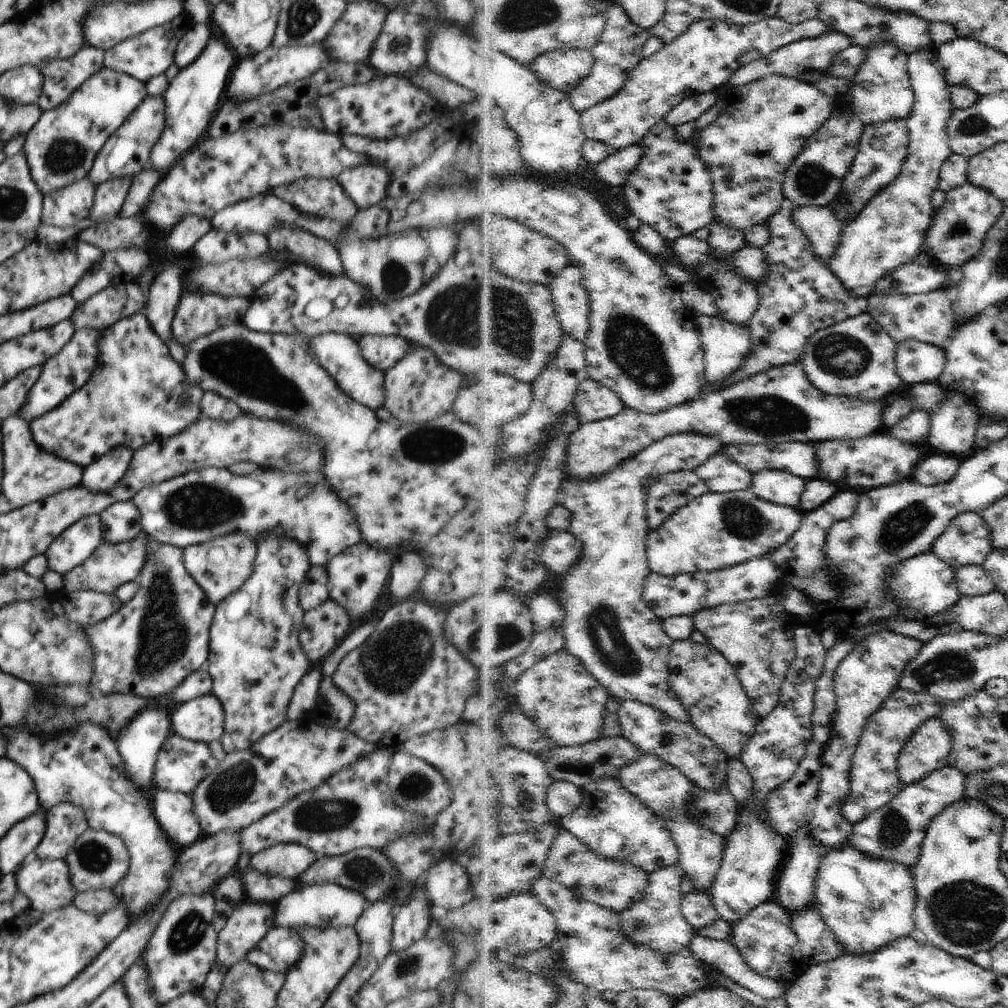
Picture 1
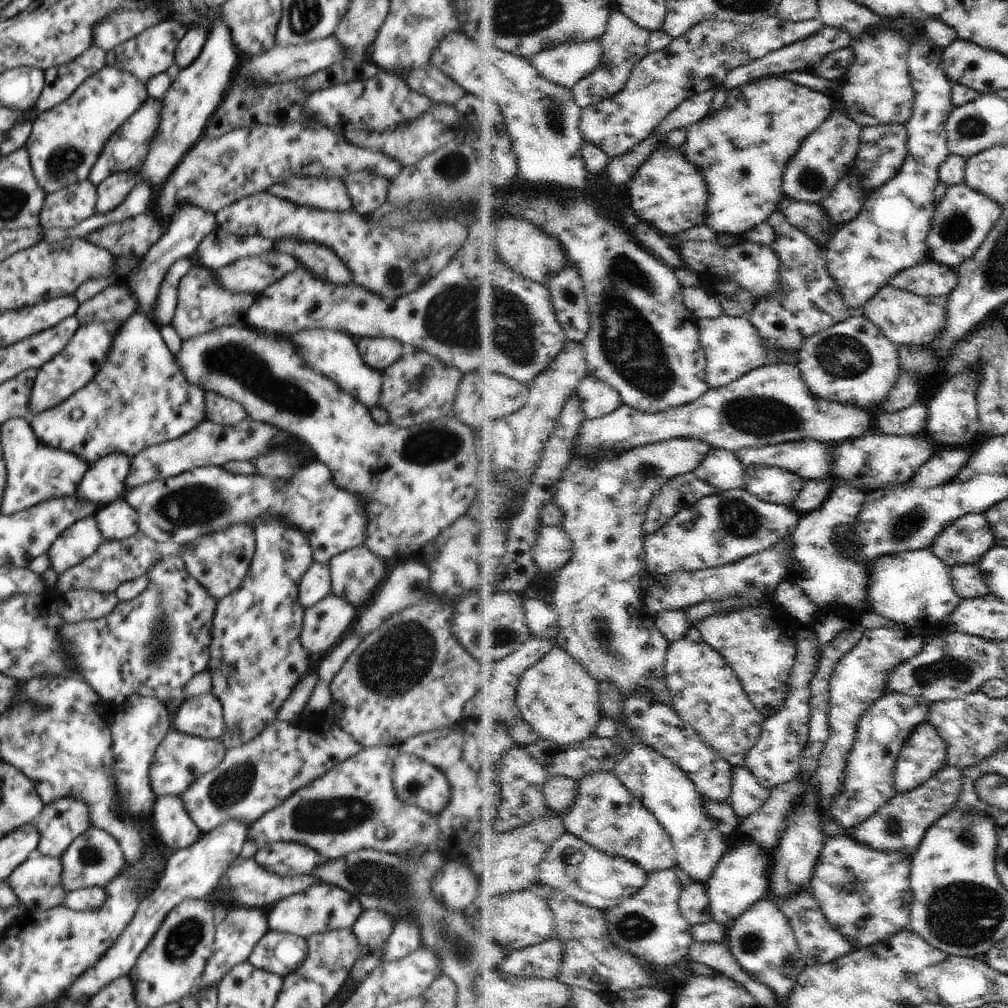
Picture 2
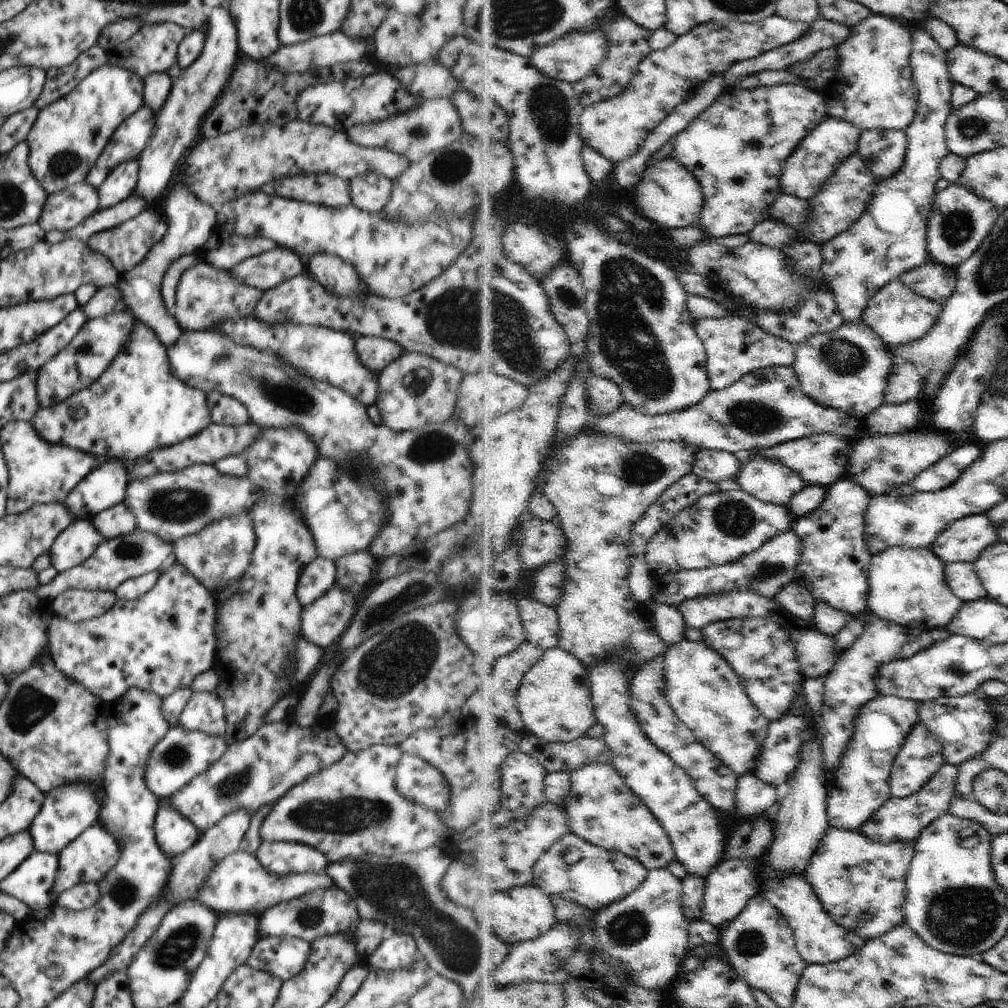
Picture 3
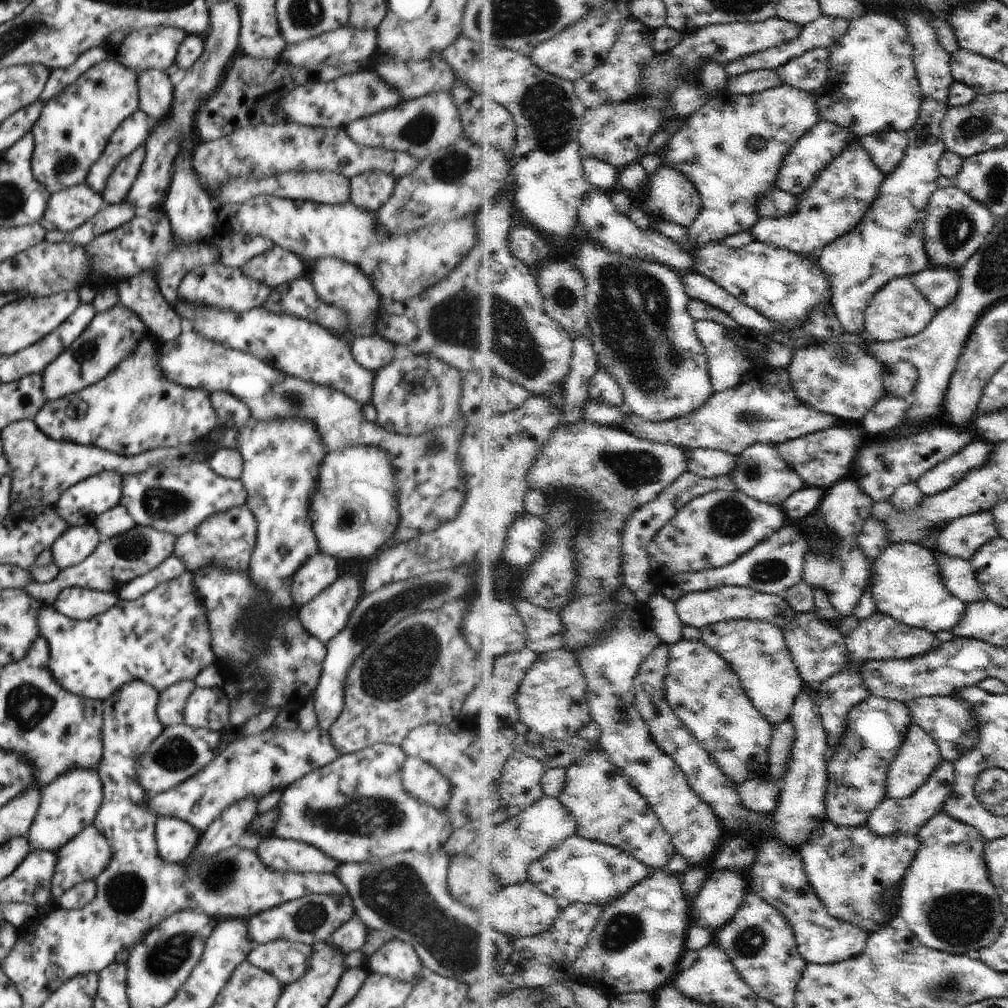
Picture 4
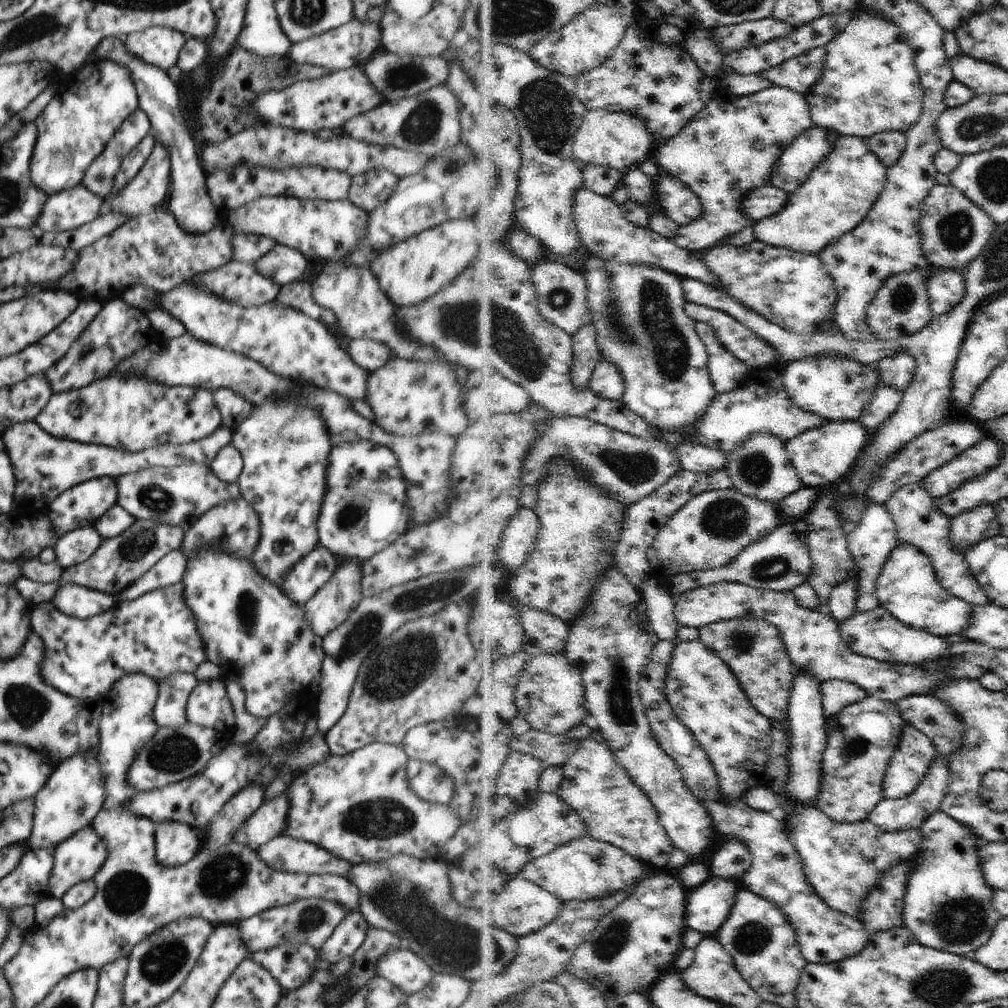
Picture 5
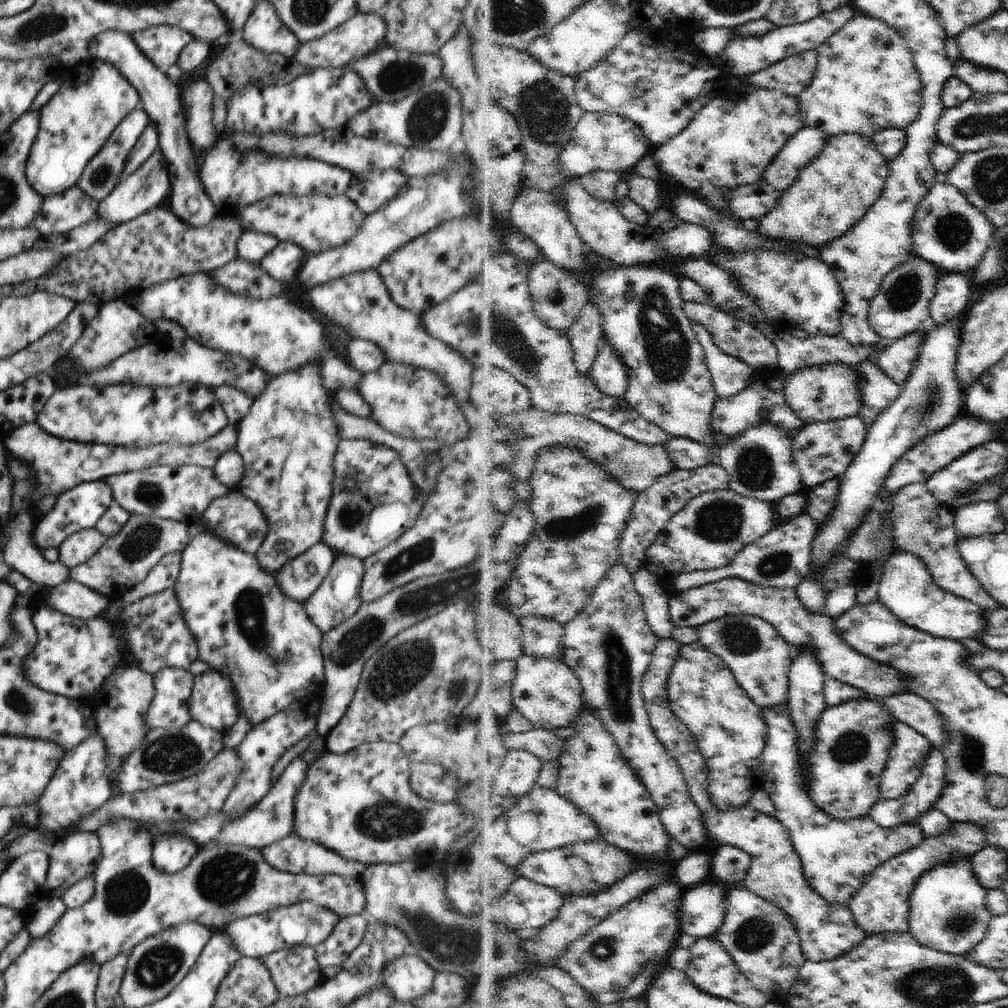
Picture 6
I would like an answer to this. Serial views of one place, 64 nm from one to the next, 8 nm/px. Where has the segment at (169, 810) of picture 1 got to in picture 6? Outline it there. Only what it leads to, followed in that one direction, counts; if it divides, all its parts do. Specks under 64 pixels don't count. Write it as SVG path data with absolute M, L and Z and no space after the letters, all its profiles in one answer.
M182 833L164 834L154 842L154 866L164 872L178 872L196 856L199 846Z

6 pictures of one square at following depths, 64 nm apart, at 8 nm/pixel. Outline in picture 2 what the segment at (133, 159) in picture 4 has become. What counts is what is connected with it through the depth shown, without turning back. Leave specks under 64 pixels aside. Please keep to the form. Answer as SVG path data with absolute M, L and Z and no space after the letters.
M122 171L111 174L97 186L95 213L105 215L118 208L137 183L138 171Z

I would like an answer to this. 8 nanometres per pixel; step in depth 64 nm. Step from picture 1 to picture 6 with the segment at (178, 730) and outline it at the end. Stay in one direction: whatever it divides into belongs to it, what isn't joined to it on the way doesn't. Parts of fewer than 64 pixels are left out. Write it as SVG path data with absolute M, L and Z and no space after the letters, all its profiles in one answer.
M212 668L194 677L189 715L206 728L227 732L238 718L232 681Z

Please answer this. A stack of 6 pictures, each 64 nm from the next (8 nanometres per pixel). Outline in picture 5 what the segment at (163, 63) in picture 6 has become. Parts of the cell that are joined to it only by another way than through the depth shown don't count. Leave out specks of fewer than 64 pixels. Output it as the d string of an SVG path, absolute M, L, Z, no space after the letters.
M151 26L123 38L132 55L163 71L177 64L180 46L186 41L186 36L179 30L161 26Z

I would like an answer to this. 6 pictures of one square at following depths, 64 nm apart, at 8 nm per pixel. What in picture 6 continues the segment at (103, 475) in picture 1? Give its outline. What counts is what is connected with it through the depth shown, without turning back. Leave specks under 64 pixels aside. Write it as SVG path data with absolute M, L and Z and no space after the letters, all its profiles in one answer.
M86 481L76 485L74 488L59 494L56 497L55 505L52 509L36 522L36 528L32 532L34 544L44 550L50 547L59 548L59 544L71 534L79 530L91 529L100 520L100 517L108 510L112 504L113 492L106 481Z

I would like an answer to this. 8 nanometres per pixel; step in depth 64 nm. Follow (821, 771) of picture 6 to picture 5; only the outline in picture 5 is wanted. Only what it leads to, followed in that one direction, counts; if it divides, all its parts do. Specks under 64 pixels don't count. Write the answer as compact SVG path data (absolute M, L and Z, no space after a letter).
M870 695L866 700L853 704L843 713L829 720L830 745L824 759L823 794L819 800L819 808L828 816L841 823L857 823L867 821L875 808L886 798L885 782L891 762L902 744L904 729L909 724L904 718L903 710L897 702L884 700Z

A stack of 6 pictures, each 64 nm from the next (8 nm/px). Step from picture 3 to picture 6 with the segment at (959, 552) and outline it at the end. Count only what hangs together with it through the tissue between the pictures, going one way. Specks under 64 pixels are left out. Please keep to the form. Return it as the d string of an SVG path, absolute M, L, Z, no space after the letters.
M980 501L955 510L959 539L995 535L1005 530L1005 520L995 502Z

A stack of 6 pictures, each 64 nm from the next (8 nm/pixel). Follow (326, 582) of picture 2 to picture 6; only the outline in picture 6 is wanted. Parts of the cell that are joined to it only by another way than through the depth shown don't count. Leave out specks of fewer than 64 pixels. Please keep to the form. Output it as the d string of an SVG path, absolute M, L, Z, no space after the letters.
M324 542L311 546L279 570L276 580L280 590L288 598L305 603L327 577L335 557L336 552Z

